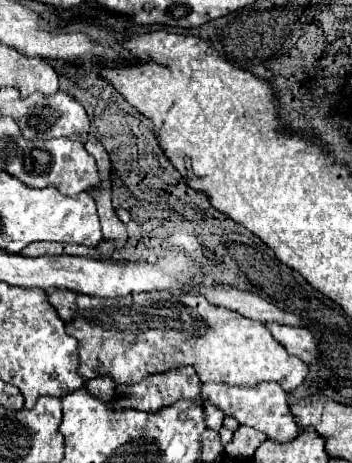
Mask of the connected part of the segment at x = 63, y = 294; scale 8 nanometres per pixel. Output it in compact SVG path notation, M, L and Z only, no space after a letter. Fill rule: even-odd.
M56 289L52 295L48 295L48 301L58 311L58 315L64 323L72 321L72 317L76 317L76 313L78 313L78 303L76 303L78 295L74 291Z

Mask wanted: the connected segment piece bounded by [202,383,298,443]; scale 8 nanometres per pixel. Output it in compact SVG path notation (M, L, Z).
M204 383L202 385L202 399L216 405L224 415L234 417L240 425L254 427L258 431L264 431L270 441L292 441L298 435L298 427L294 423L294 417L286 403L286 393L280 389L280 385L272 383L260 383L256 389L240 389L230 385L218 385L218 383Z

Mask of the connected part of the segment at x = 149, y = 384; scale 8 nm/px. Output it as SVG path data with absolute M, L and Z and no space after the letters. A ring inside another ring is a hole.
M190 365L176 367L168 373L148 375L140 383L118 383L112 405L156 411L154 407L172 405L178 399L198 399L200 385L202 381Z

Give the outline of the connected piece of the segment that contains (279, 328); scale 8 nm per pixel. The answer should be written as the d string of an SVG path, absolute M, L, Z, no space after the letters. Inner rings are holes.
M268 325L272 329L272 335L286 345L290 355L300 357L304 363L316 363L318 361L318 341L314 333L308 329L296 329L296 327L284 327L284 325Z

